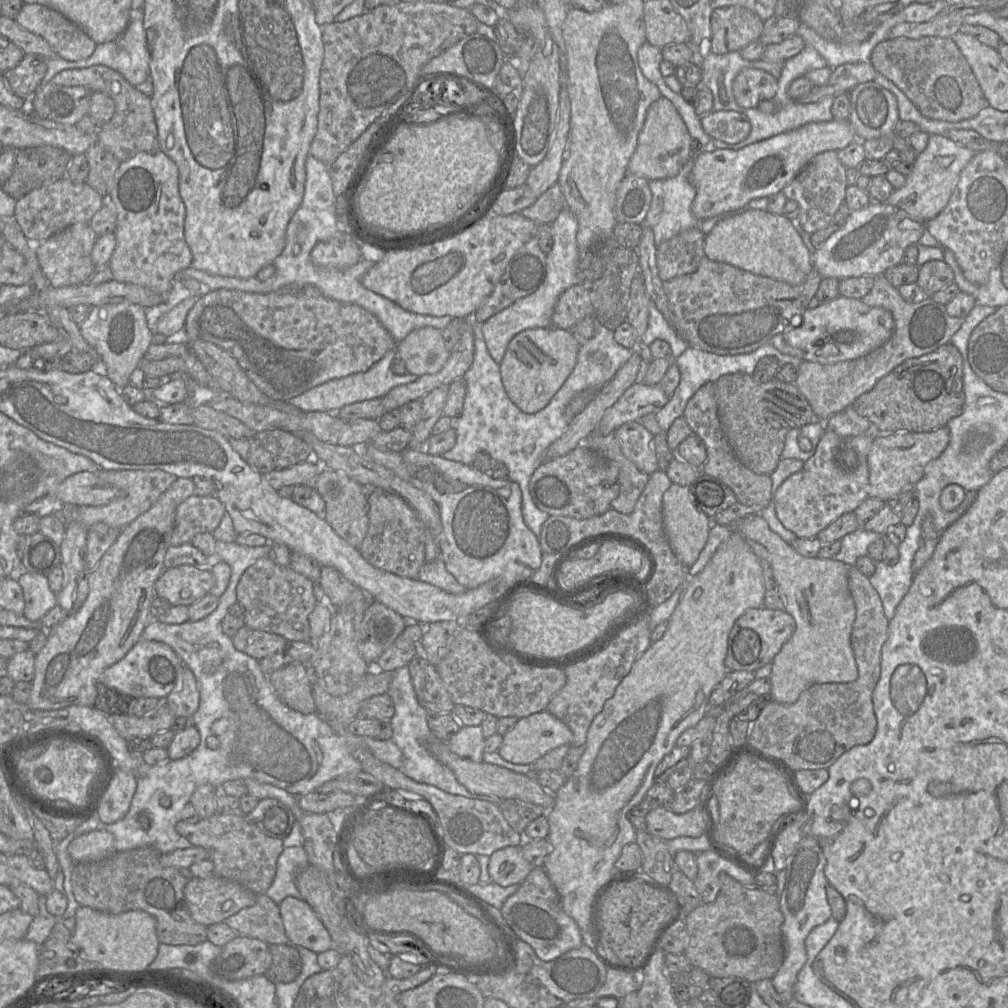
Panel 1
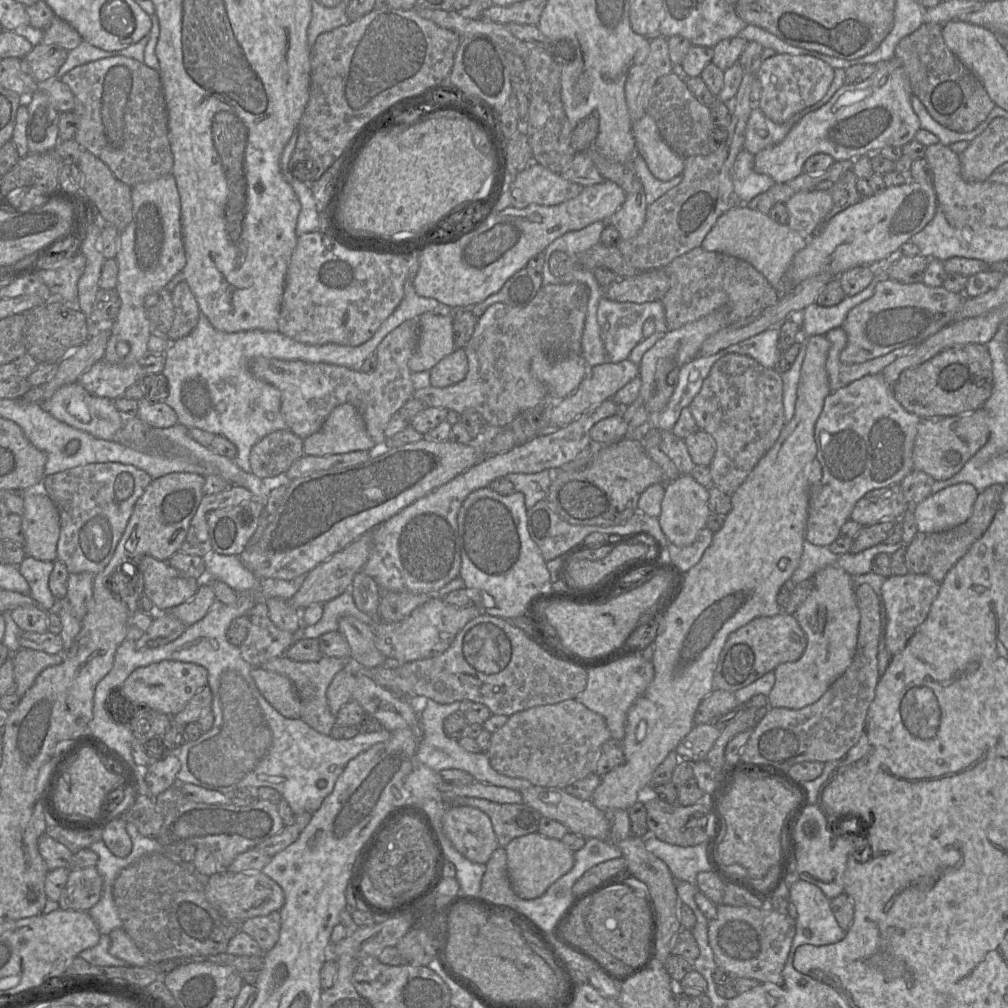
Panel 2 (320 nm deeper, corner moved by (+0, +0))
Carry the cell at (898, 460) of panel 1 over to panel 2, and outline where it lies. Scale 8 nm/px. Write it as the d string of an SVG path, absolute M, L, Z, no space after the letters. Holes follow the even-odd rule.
M983 408L963 415L922 419L914 441L914 470L925 472L935 481L949 479L986 444L989 434L988 414Z

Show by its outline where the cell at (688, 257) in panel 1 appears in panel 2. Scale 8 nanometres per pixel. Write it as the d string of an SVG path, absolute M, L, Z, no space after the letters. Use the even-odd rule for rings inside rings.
M753 73L743 75L735 96L736 108L727 128L727 142L708 155L686 158L680 184L649 205L639 233L631 239L621 240L617 246L625 261L638 272L660 269L675 258L701 247L718 218L742 204L734 190L732 170L738 154L744 150L745 131L752 110L751 85L756 78Z

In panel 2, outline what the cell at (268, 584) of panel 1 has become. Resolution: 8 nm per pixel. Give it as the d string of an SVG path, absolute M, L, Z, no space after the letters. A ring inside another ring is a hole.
M259 599L247 612L250 626L245 640L239 646L242 658L252 667L259 667L263 663L280 657L295 642L295 634L277 628L268 615L265 600Z

